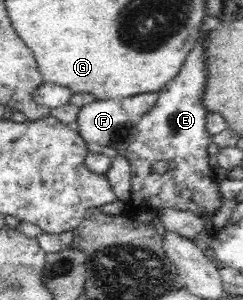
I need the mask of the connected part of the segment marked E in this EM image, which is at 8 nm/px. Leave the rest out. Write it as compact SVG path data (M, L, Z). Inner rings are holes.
M207 25L201 29L199 43L191 49L183 69L158 91L158 101L150 112L136 119L138 129L135 139L123 152L131 166L131 187L127 213L134 220L135 213L154 212L159 216L163 209L178 207L192 211L198 216L208 212L215 213L225 202L220 196L219 181L214 168L209 166L207 147L210 133L206 130L206 117L209 111L203 104L205 91L205 41ZM158 161L168 162L169 169L161 175L152 173L152 165Z

